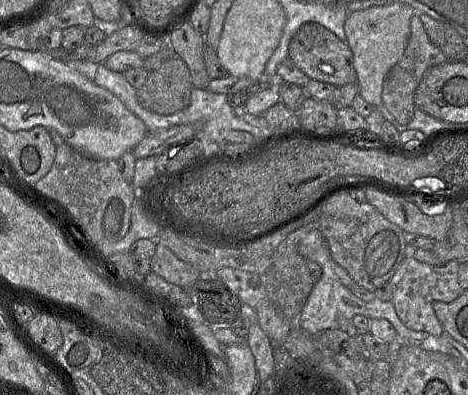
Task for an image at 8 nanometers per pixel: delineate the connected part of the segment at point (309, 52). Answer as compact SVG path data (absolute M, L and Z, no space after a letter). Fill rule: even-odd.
M316 22L303 24L291 38L288 57L310 79L341 87L357 82L353 52L346 42Z

